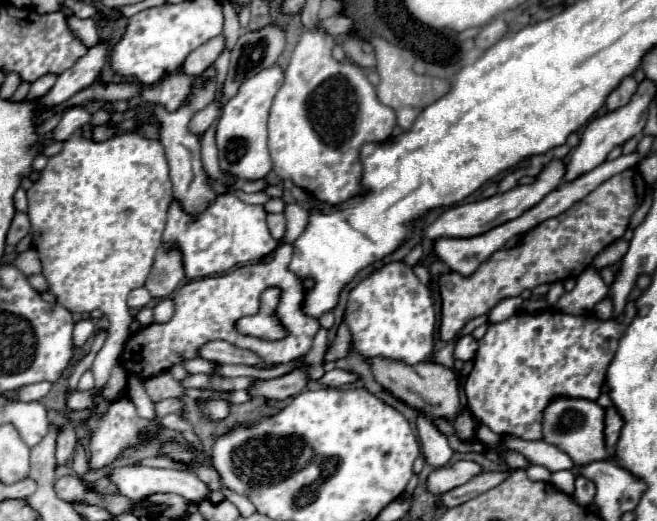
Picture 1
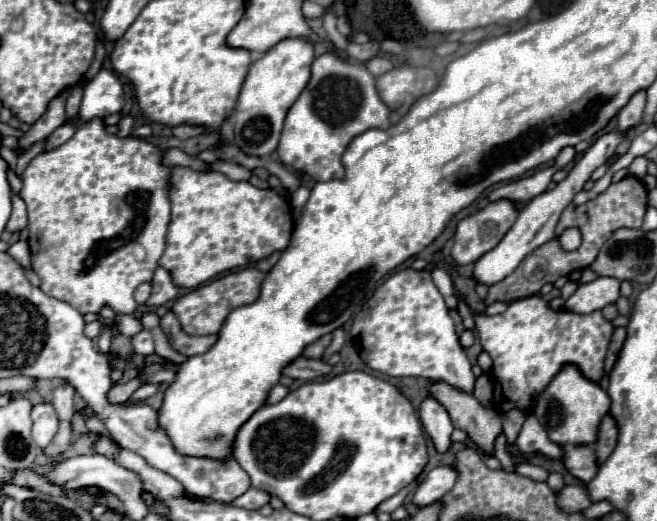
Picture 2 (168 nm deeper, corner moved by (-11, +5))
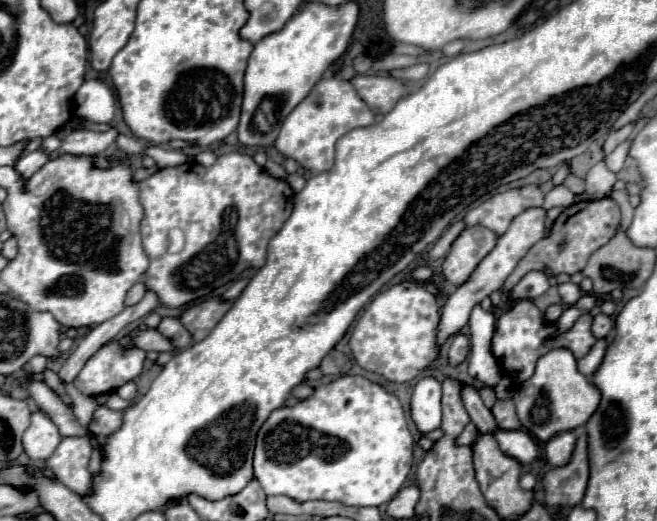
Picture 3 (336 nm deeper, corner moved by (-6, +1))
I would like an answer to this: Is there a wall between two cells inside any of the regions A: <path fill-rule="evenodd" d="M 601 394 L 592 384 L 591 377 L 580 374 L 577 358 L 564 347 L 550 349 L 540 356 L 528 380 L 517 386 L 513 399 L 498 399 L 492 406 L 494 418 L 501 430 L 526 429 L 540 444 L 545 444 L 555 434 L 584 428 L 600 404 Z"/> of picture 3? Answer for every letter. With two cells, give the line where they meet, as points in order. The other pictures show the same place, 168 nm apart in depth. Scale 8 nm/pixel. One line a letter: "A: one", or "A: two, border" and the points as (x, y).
A: two, border (513, 399), (515, 414), (523, 428)

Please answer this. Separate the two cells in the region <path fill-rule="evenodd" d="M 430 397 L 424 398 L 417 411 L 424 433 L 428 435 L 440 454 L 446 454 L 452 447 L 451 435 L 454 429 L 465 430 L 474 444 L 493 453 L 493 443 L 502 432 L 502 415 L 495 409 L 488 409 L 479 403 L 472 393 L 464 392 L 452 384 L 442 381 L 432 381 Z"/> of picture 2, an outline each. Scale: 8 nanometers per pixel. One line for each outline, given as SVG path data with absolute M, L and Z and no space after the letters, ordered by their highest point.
M432 381L430 397L447 410L454 429L465 430L474 444L493 453L493 443L502 432L502 415L479 403L472 393L464 392L452 384Z
M435 398L423 399L417 411L424 433L428 435L440 454L446 454L452 447L451 435L454 432L453 421L447 410Z

